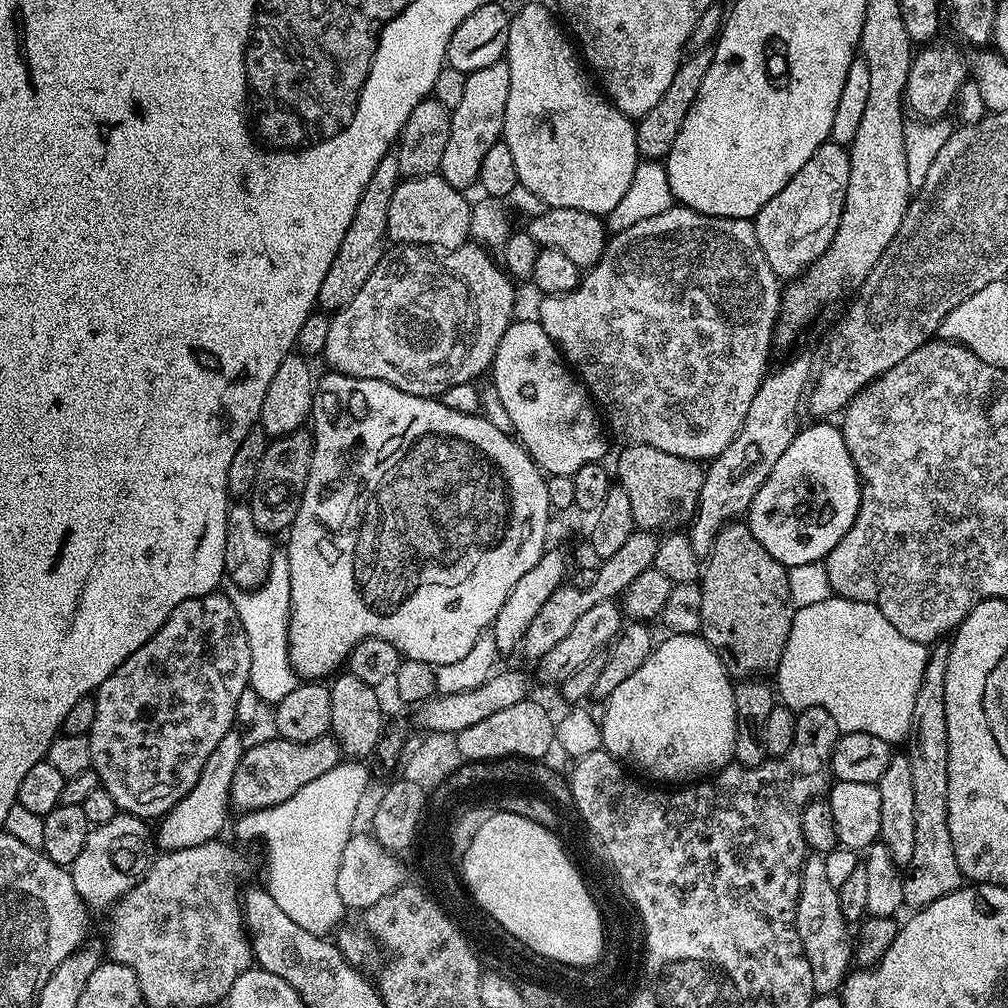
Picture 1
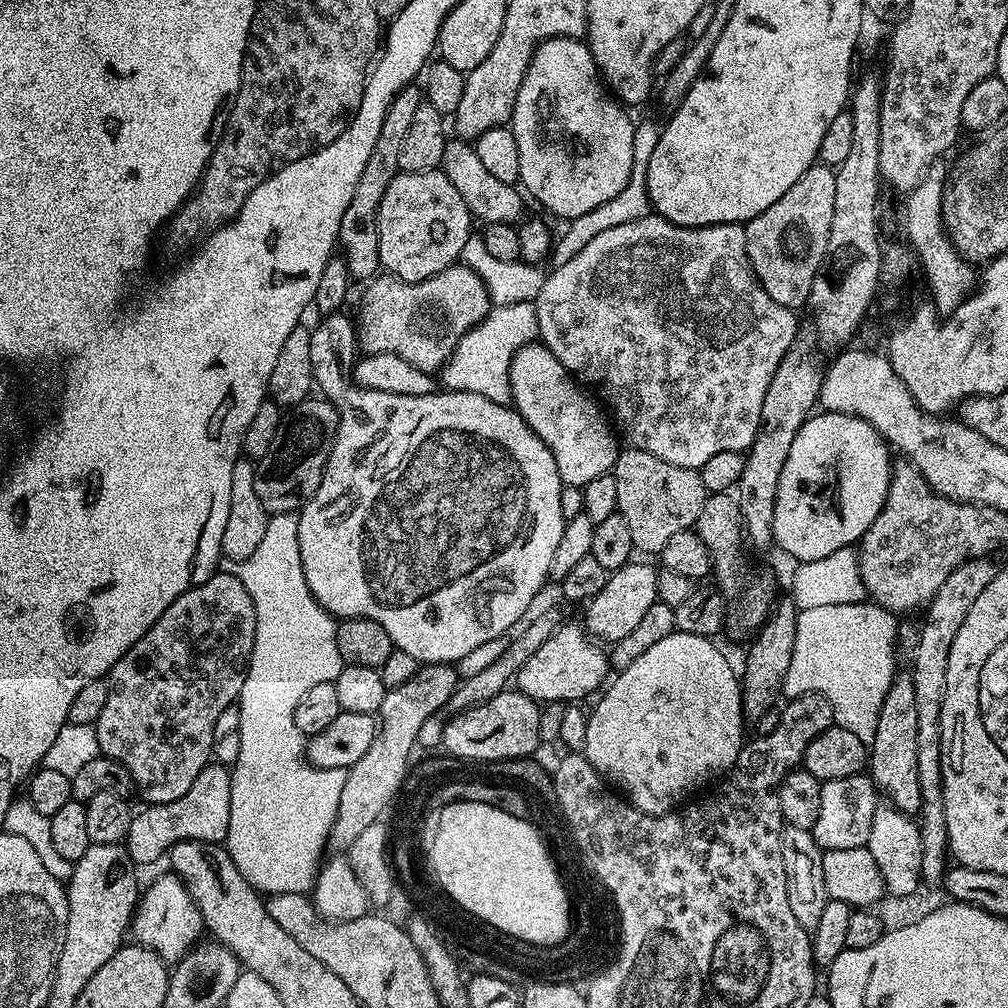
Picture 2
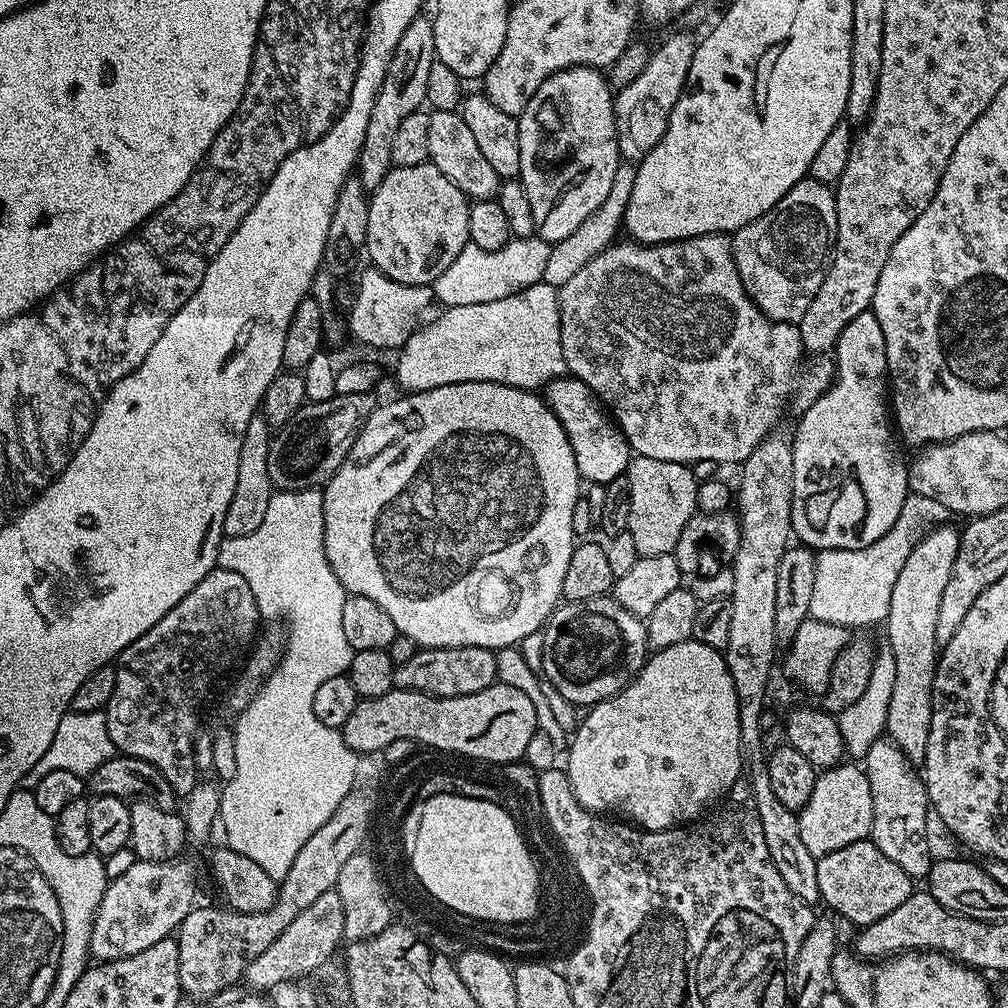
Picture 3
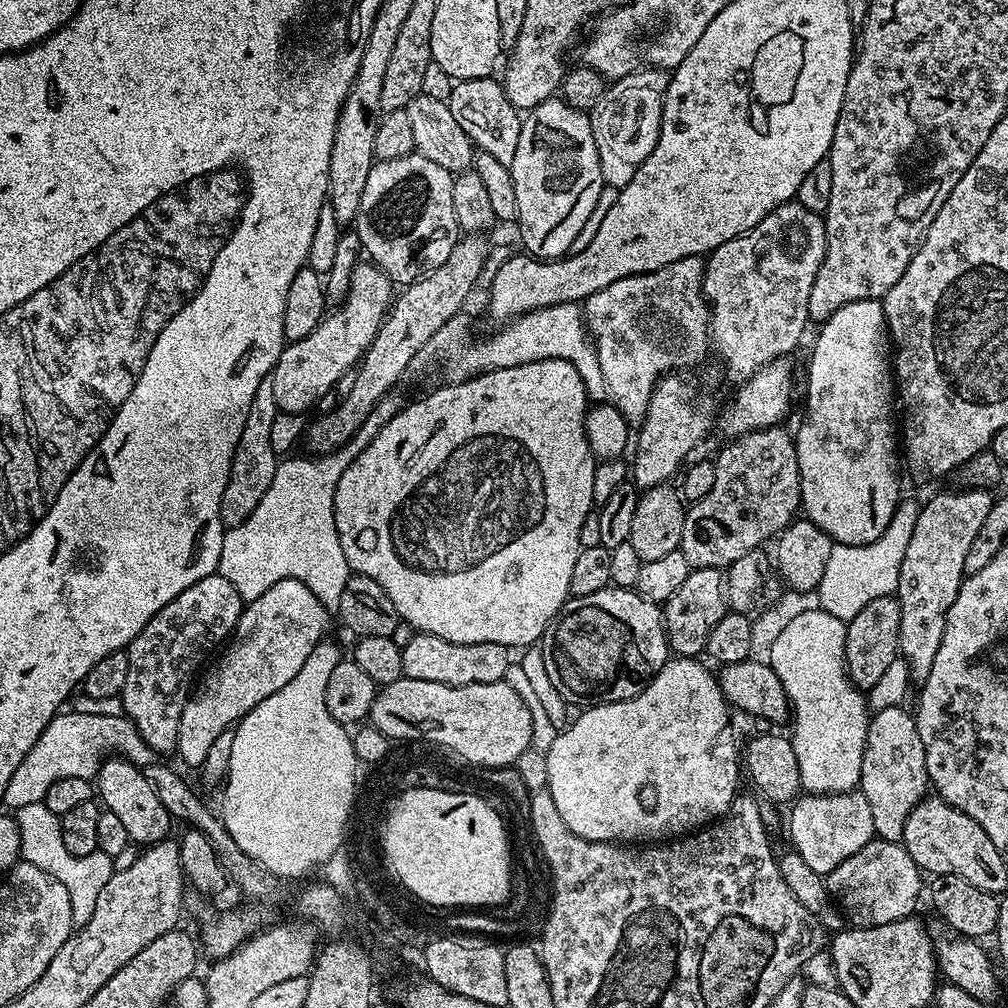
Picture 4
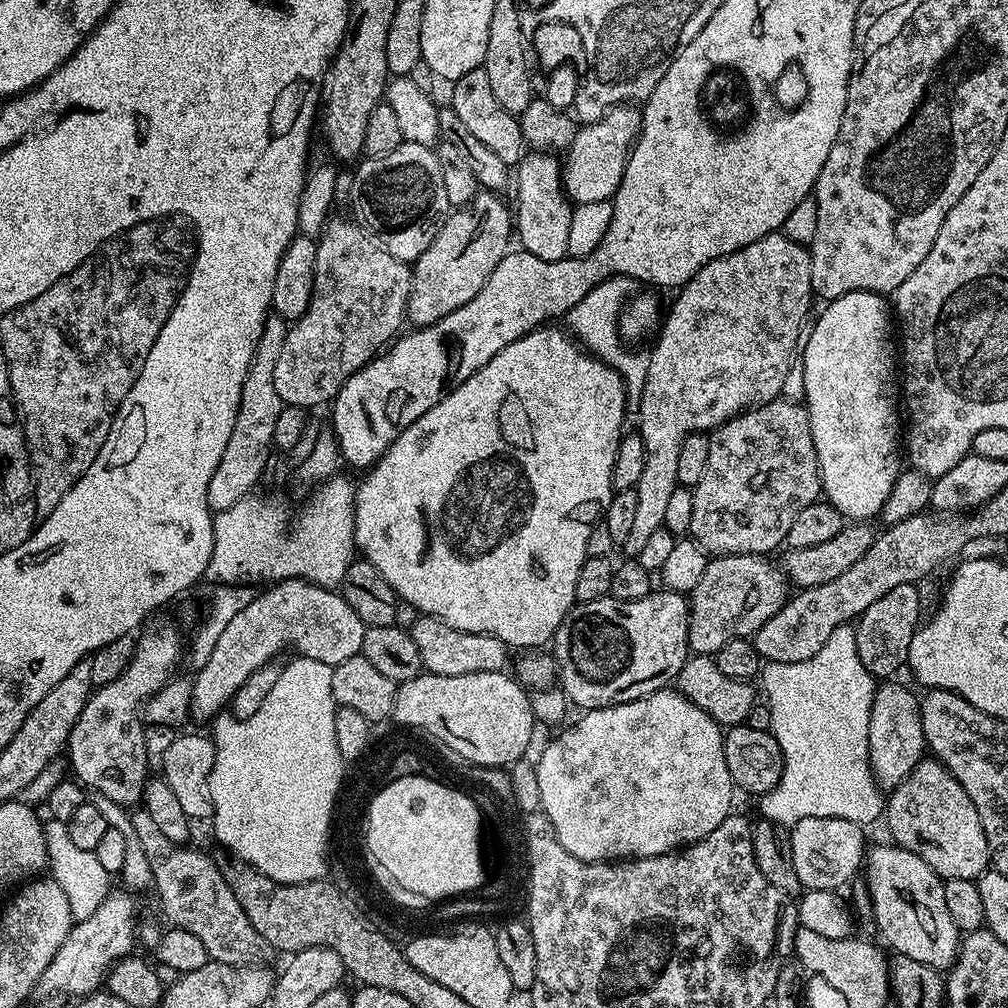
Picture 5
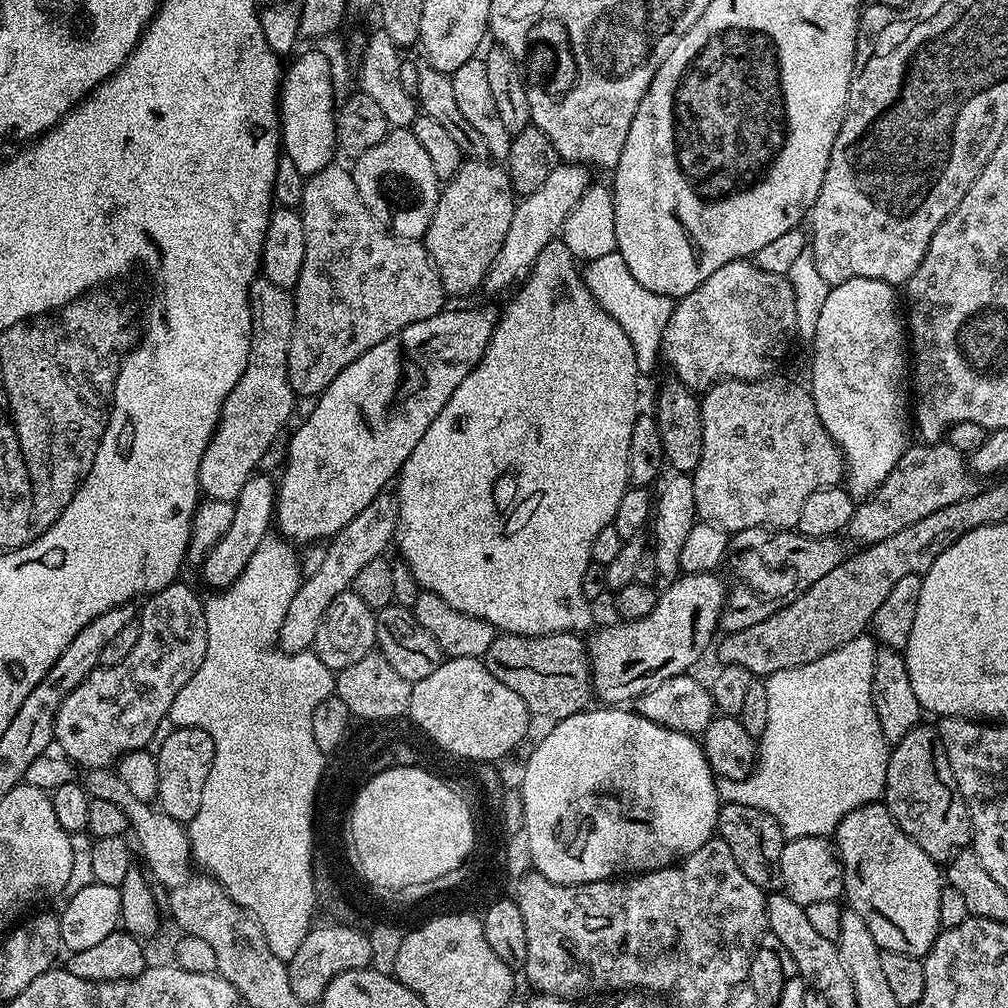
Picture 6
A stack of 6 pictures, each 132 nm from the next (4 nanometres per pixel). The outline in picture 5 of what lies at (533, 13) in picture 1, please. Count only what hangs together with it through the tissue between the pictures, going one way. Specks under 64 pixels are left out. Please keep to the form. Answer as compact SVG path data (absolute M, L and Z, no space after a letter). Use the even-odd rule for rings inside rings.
M532 150L521 159L514 172L514 192L516 188L516 208L514 204L514 232L520 236L519 247L525 252L534 254L543 260L562 260L568 256L570 242L570 222L572 221L573 205L565 195L562 179L561 161L555 155L539 150Z

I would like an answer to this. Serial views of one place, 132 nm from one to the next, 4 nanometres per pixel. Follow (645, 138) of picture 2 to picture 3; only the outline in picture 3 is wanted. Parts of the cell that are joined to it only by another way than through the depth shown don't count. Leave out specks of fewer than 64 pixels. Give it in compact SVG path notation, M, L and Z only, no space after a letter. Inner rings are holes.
M622 162L618 166L618 174L614 174L614 182L610 186L610 194L606 194L602 206L574 230L574 234L569 234L567 238L562 238L562 242L551 245L550 258L546 261L546 268L543 274L543 283L554 286L557 290L563 284L570 282L586 262L590 262L599 252L606 250L617 239L616 235L621 235L624 227L624 215L626 206L630 202L630 194L634 191L634 178L636 177L636 164L632 162Z

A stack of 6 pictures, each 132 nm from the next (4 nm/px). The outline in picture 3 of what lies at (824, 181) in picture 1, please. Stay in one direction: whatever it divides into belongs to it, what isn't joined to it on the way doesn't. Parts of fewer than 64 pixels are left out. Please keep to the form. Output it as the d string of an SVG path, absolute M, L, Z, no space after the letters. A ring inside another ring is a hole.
M811 178L799 180L787 194L754 222L742 226L731 237L732 257L744 289L764 316L780 324L799 325L818 286L828 273L836 246L836 194L829 185Z

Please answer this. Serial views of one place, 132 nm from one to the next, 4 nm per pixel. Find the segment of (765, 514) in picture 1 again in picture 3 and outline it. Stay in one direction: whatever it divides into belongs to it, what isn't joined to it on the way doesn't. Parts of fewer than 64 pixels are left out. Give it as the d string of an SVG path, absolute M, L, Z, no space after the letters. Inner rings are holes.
M870 310L867 312L863 312L862 314L858 314L858 318L854 318L854 322L850 322L846 326L846 330L842 330L842 334L838 338L838 342L836 343L834 349L834 372L835 376L832 381L832 385L829 386L815 402L810 405L810 407L803 409L802 415L804 416L800 420L800 425L797 428L794 428L794 435L792 438L792 445L794 446L794 490L792 491L792 531L794 533L795 539L799 541L801 545L807 546L813 550L821 550L821 549L834 549L838 550L860 550L863 547L870 546L871 543L877 542L878 538L882 538L884 534L891 530L894 526L895 519L898 518L899 510L902 508L903 500L907 498L910 493L910 489L908 486L908 470L909 465L904 464L904 460L902 457L896 453L896 448L892 445L892 432L894 436L894 428L890 423L890 377L888 374L888 363L886 362L886 338L882 338L882 326L878 326L878 318L874 315Z

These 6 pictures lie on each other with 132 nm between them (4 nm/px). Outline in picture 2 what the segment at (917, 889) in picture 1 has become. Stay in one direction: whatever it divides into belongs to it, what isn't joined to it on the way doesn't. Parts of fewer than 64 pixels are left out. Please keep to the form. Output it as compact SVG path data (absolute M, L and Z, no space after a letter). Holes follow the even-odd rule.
M969 558L954 569L946 582L942 582L932 601L923 609L924 621L916 636L916 649L912 652L910 675L914 682L914 706L918 713L918 786L922 792L918 813L922 838L920 879L925 885L939 885L950 860L942 802L942 698L946 694L946 665L950 663L950 646L954 646L954 638L970 606L974 606L978 594L982 594L982 590L986 590L996 577L997 565L992 565L990 561L988 558Z

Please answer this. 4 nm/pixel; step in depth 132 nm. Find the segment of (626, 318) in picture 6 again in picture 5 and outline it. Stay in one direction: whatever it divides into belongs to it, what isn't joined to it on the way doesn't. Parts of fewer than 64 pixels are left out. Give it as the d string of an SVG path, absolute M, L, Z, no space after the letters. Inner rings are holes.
M613 276L610 280L603 280L598 286L568 311L566 328L569 333L591 355L603 364L609 364L614 371L624 379L626 389L626 404L629 409L639 409L642 398L642 386L646 382L646 370L648 369L648 352L627 352L625 341L620 335L620 312L624 309L626 301L633 295L634 282L629 276Z

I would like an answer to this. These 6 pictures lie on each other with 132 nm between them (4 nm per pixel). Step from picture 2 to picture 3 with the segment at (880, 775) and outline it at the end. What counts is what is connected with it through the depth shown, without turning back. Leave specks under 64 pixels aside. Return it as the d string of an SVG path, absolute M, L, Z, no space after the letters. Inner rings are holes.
M933 527L912 547L912 553L906 559L906 564L899 571L898 580L894 583L886 621L886 627L888 627L886 647L891 650L894 658L894 691L890 694L890 710L886 714L886 736L887 739L895 742L898 750L902 750L902 754L913 766L923 765L926 758L926 746L930 742L932 683L936 677L938 659L936 643L938 609L942 599L942 590L946 590L946 582L950 582L950 570L954 570L954 558L958 558L958 546L960 545L960 532L950 527Z

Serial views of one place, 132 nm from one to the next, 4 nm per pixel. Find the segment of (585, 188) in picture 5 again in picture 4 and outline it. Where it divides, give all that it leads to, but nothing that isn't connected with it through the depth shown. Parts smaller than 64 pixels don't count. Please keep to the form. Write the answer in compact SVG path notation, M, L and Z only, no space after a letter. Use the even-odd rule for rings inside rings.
M643 68L613 81L604 96L590 110L591 128L598 146L602 172L609 187L621 189L628 185L638 166L653 153L661 136L665 92L671 77L665 69Z

